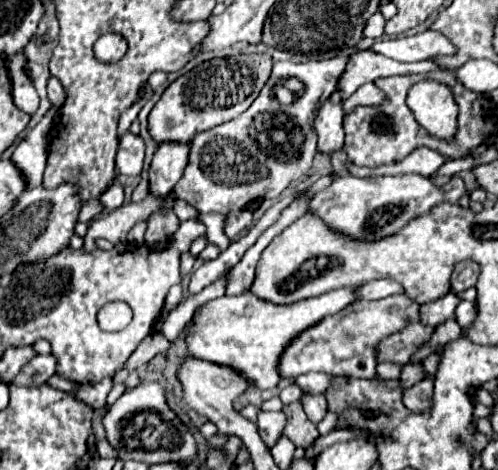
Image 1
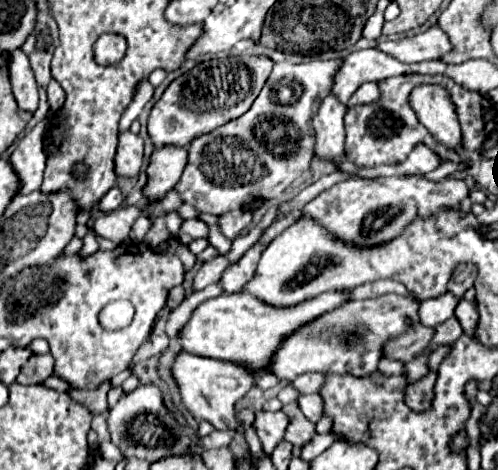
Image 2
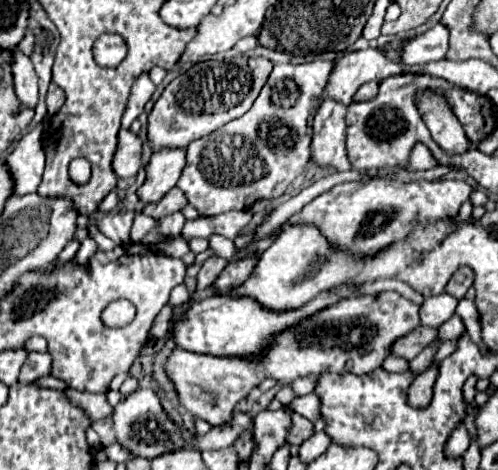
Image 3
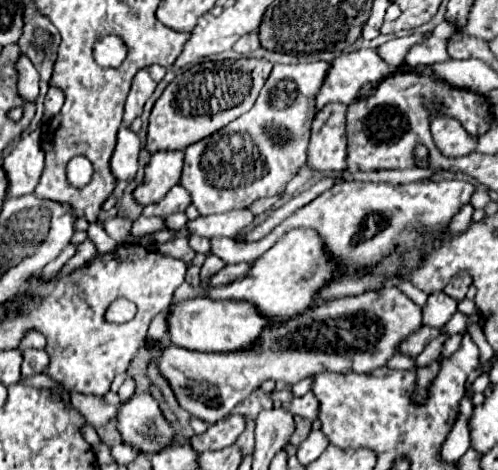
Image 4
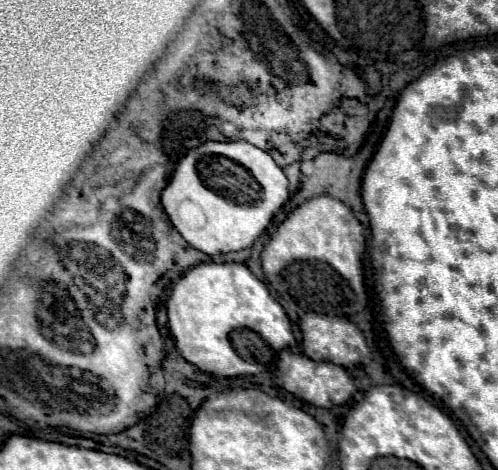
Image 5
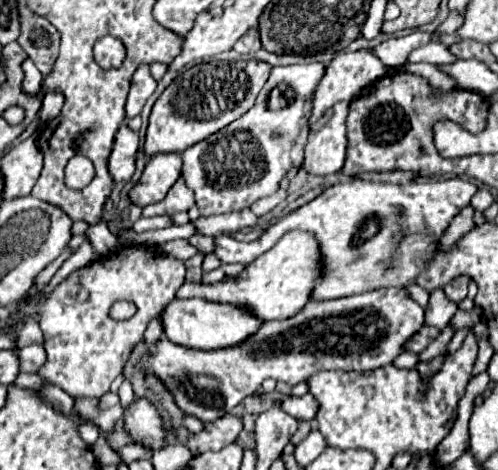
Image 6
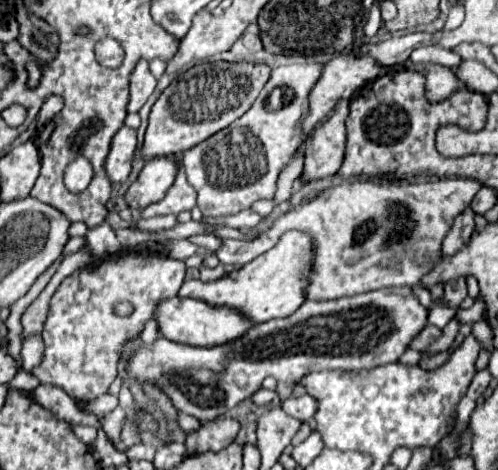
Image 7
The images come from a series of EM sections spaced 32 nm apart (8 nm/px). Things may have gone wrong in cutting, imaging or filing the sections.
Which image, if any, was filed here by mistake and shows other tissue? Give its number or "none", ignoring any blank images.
5

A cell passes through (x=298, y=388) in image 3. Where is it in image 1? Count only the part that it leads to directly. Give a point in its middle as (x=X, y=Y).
(x=311, y=384)

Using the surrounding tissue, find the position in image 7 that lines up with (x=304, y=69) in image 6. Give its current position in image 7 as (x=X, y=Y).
(x=304, y=69)

